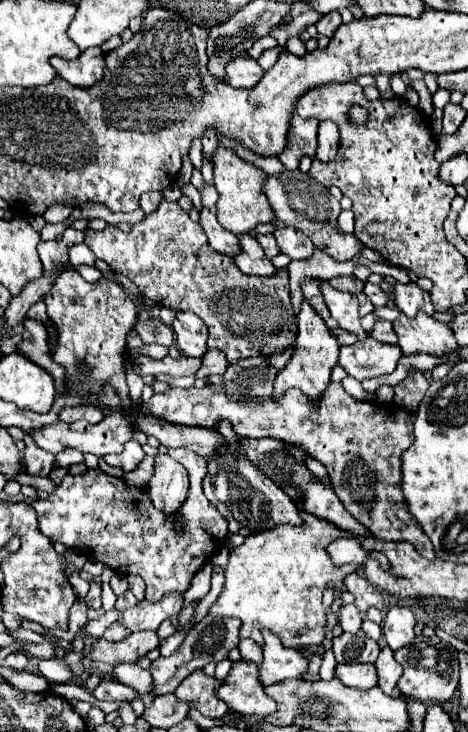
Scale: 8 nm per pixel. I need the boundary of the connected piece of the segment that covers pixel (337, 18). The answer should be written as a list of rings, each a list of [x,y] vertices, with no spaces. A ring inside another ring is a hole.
[[[331,11],[331,13],[323,15],[323,19],[321,19],[315,27],[317,27],[317,31],[319,31],[321,35],[331,37],[331,35],[339,29],[339,25],[341,25],[341,23],[343,23],[343,21],[341,21],[341,15],[339,15],[337,11]]]

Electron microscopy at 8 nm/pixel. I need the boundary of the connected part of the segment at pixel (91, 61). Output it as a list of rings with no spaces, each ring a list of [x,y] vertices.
[[[91,47],[83,51],[75,61],[53,57],[51,65],[55,65],[59,77],[63,77],[67,83],[89,89],[105,75],[105,53],[99,47]]]

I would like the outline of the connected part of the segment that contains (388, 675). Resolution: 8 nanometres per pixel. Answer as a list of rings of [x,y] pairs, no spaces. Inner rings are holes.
[[[383,647],[375,667],[379,671],[379,689],[391,697],[403,697],[403,693],[397,687],[397,681],[401,677],[401,665],[393,659],[393,649],[391,647]]]

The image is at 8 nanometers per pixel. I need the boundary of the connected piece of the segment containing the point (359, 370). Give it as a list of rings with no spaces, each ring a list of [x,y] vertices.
[[[367,339],[367,343],[357,341],[353,345],[341,347],[341,367],[357,381],[395,371],[401,357],[403,353],[397,345],[379,343],[375,339]]]

